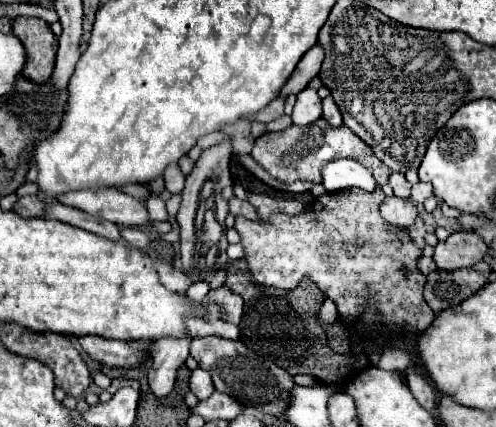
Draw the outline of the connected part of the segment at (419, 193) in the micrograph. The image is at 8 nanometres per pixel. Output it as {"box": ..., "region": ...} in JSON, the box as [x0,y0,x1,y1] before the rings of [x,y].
{"box":[411,182,433,202],"region":[[[417,182],[413,186],[413,192],[411,192],[411,200],[413,202],[425,202],[429,196],[433,196],[433,186],[427,184],[427,182]]]}

